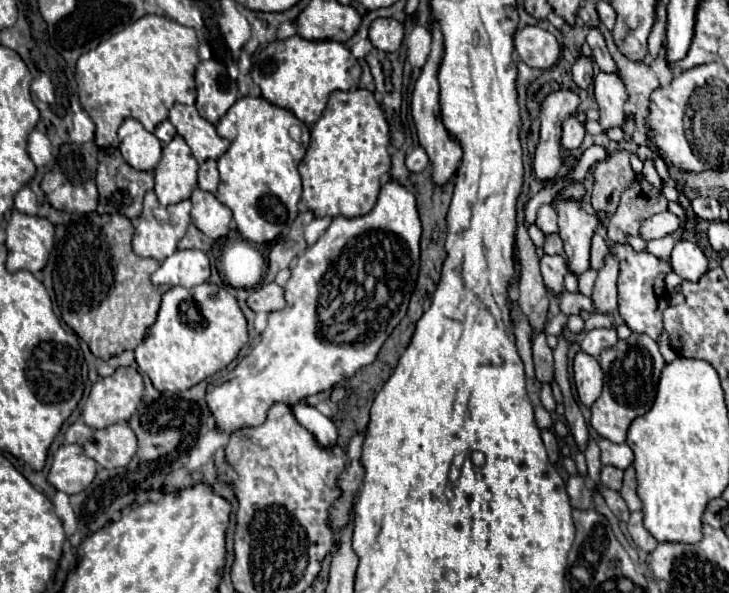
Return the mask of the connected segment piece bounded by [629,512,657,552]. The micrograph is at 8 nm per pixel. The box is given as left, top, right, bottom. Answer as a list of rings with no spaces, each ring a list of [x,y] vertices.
[[[631,512],[631,518],[629,518],[629,534],[631,534],[633,542],[643,552],[651,552],[657,546],[657,540],[643,526],[643,514],[641,512]]]

